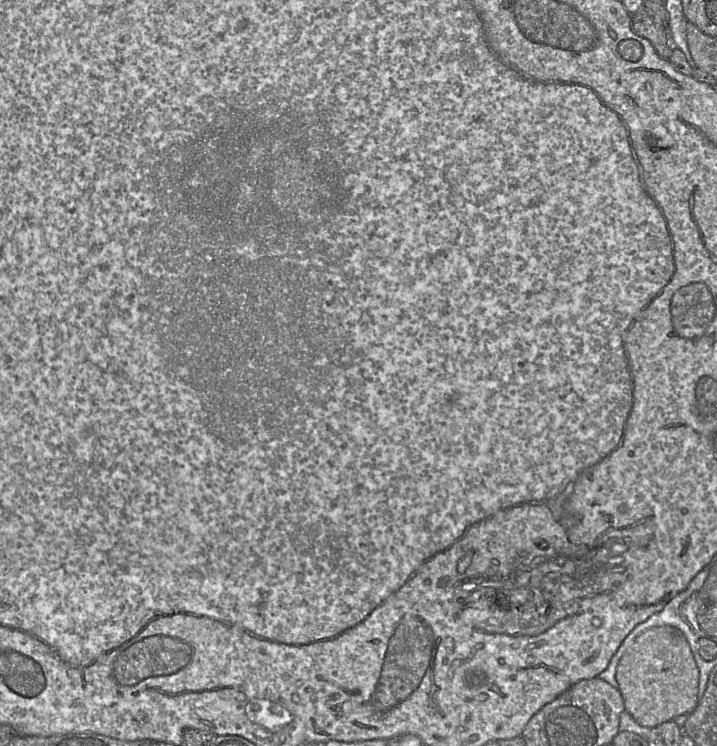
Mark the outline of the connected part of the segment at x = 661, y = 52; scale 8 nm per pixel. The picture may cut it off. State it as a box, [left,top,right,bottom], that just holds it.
[632,8,675,58]

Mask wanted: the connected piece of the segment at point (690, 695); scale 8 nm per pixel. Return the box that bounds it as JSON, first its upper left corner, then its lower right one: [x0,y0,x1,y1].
[616,626,699,728]

